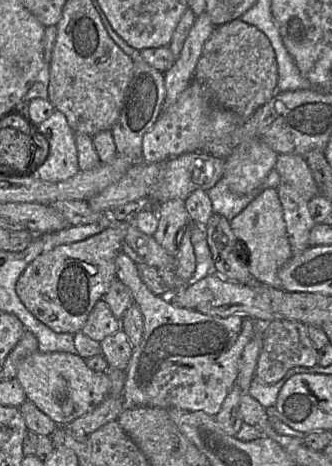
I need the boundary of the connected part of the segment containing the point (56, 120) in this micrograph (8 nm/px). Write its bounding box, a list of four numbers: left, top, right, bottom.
[37,110,78,182]

